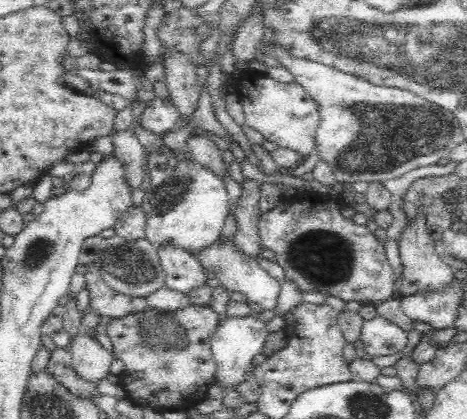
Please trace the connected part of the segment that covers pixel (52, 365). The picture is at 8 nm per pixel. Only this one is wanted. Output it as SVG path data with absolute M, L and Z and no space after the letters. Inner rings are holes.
M69 347L56 348L51 351L50 355L46 372L74 395L88 398L90 402L94 403L92 397L98 394L96 385L76 376L76 372L72 368L73 360Z

